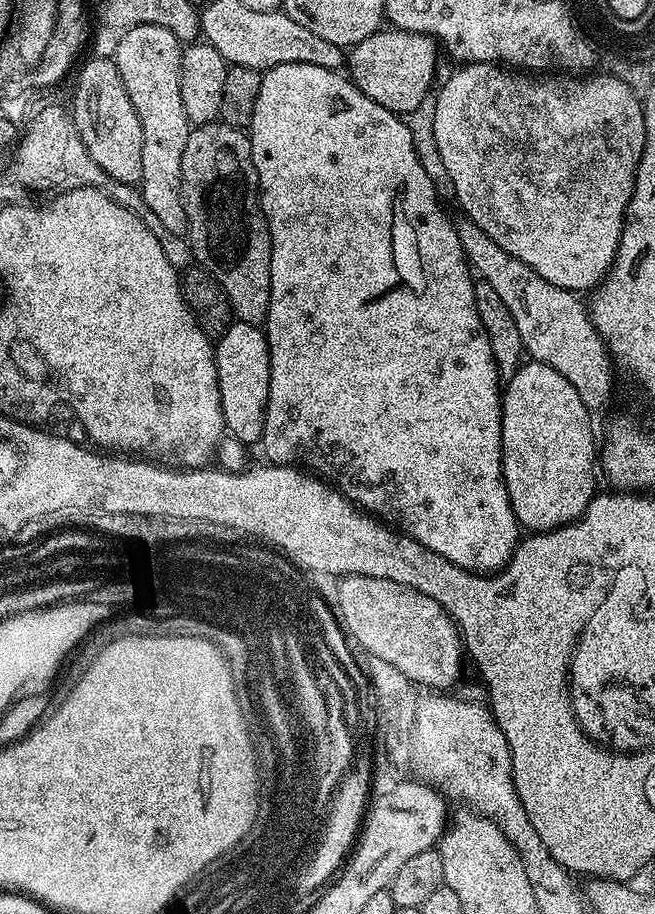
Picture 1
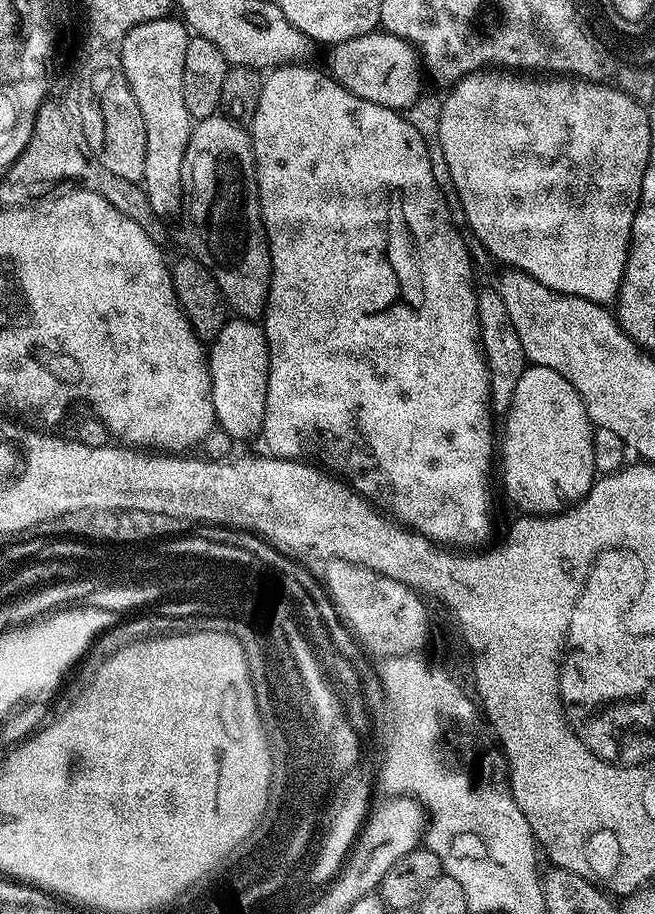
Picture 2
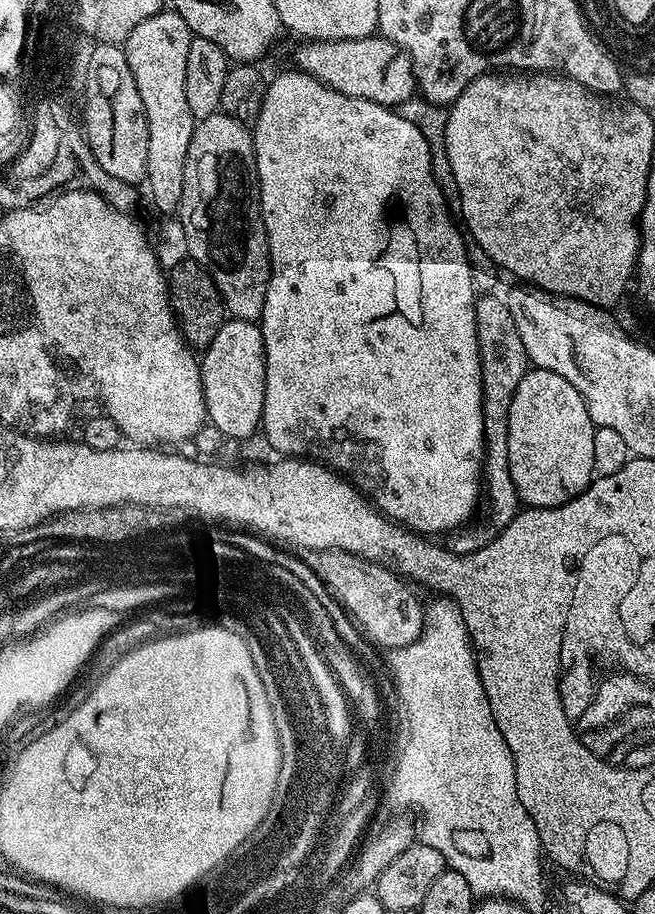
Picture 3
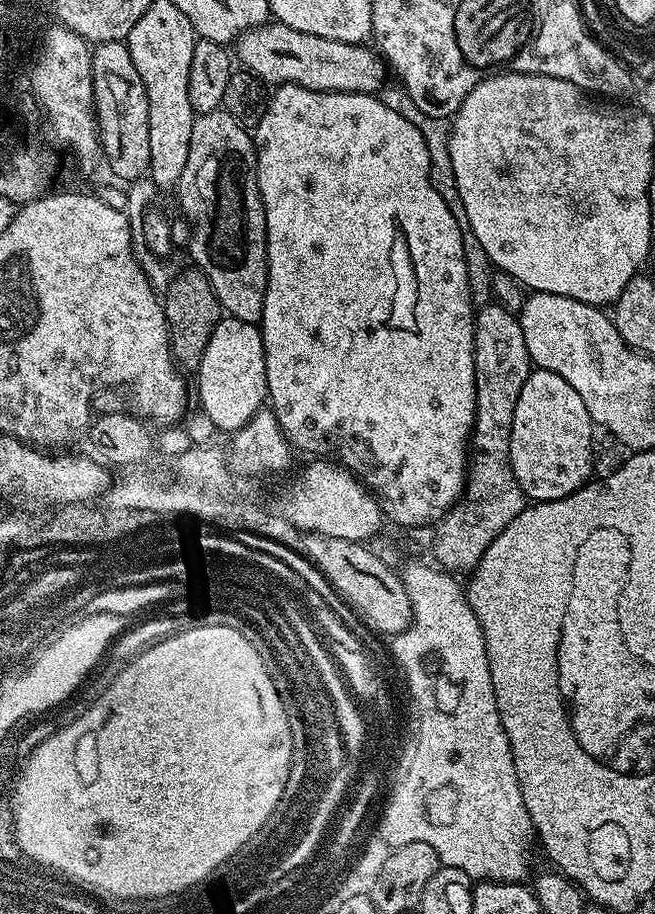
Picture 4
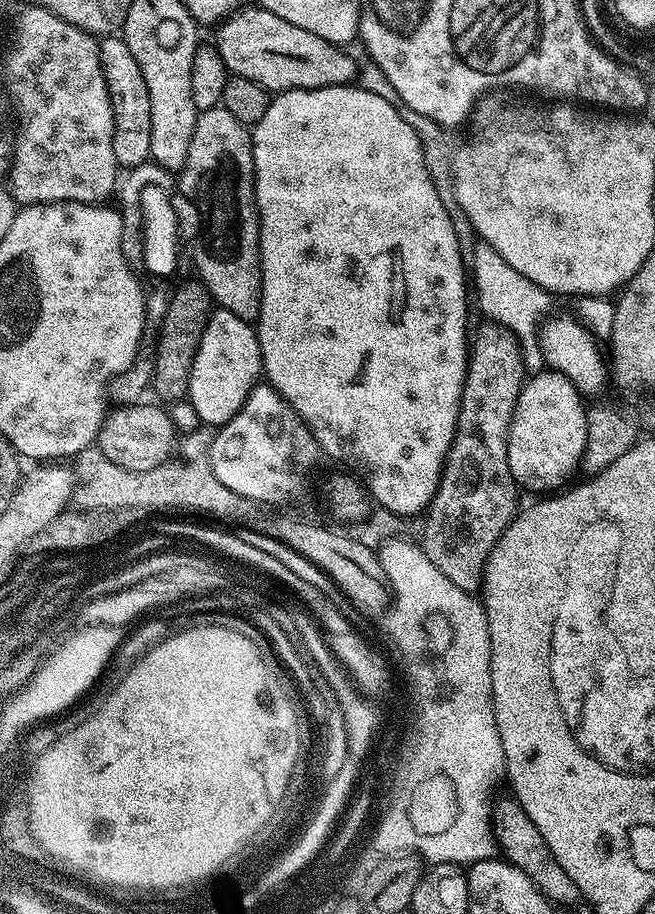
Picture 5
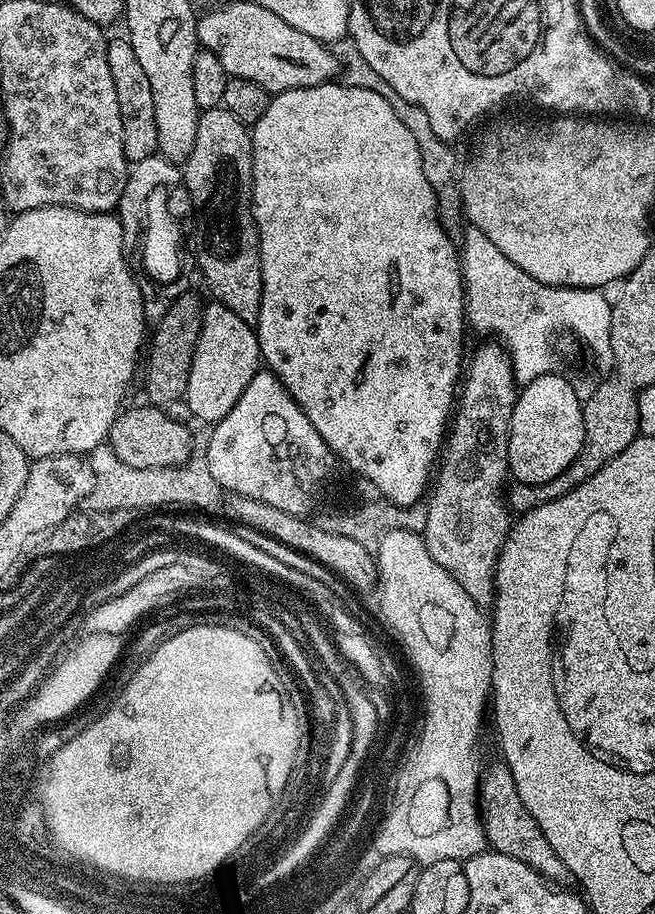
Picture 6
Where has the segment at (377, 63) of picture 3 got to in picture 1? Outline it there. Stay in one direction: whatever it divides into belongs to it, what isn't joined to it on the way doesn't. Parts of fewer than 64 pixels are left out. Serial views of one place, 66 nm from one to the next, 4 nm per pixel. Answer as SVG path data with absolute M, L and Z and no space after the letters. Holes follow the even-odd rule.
M381 30L351 45L349 52L352 53L346 56L347 75L356 83L358 90L366 94L366 98L378 102L378 106L386 106L386 110L397 114L412 112L414 106L433 91L438 45L426 34Z

